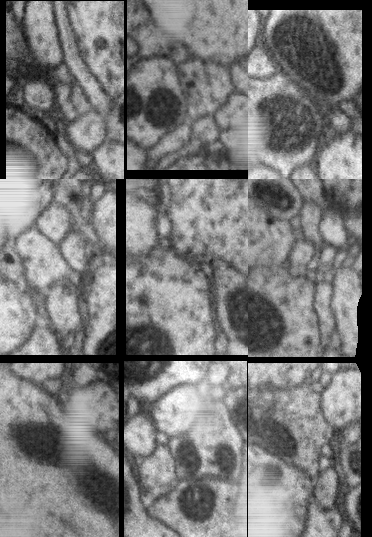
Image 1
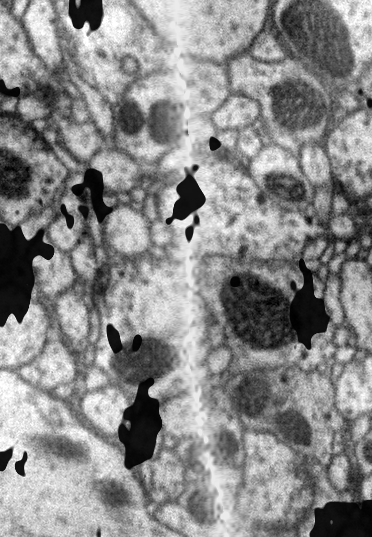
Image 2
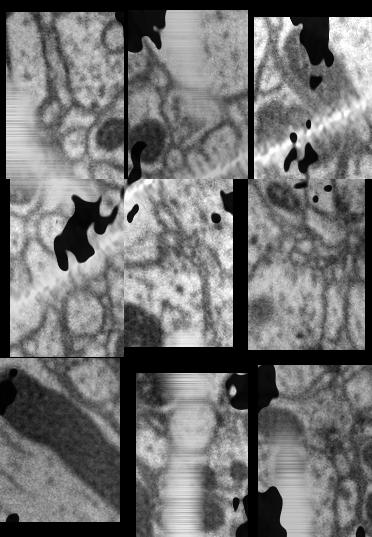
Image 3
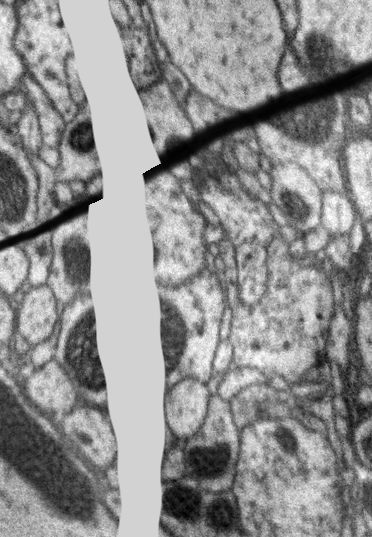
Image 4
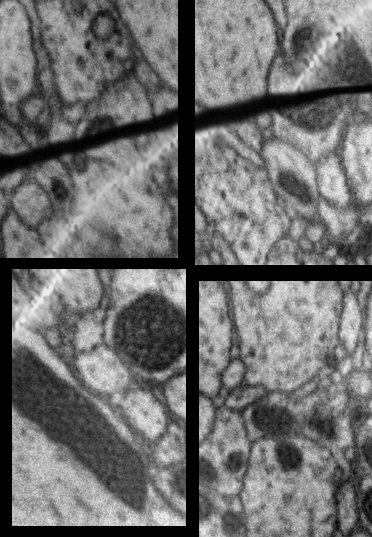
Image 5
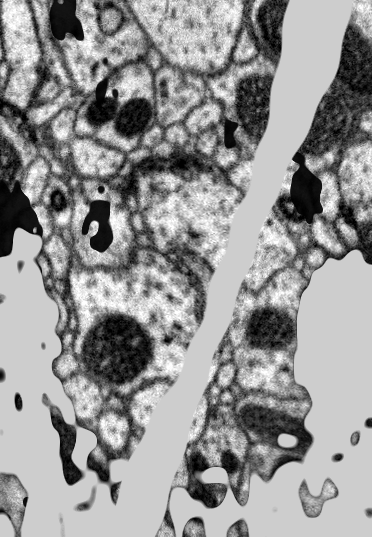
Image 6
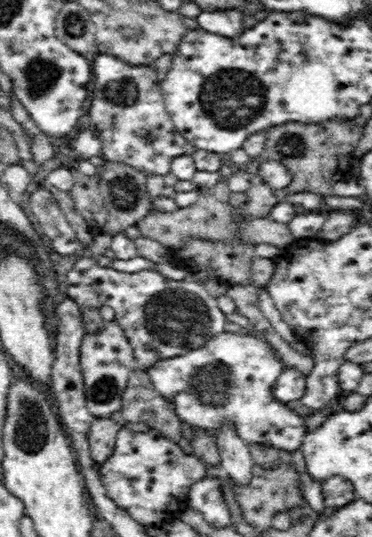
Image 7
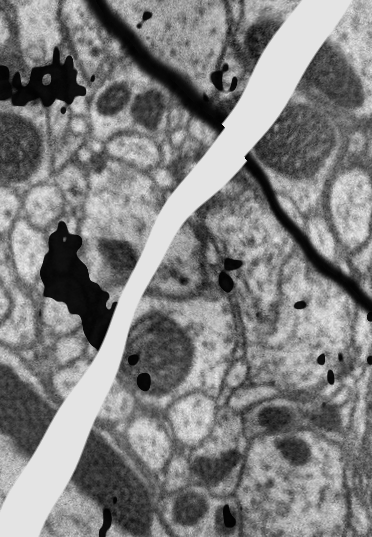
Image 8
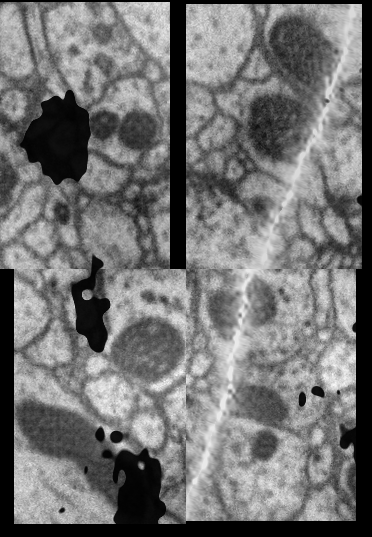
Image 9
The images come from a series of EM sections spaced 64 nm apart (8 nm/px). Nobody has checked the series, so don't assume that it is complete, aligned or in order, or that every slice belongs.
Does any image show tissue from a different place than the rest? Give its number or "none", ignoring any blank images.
7

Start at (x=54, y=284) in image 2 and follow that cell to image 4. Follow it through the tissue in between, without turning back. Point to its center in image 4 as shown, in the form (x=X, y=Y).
(x=11, y=262)

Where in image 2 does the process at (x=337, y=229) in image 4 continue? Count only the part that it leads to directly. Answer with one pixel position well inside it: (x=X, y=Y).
(x=314, y=160)

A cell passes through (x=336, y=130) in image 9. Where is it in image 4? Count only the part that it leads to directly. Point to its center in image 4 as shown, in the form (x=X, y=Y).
(x=366, y=164)

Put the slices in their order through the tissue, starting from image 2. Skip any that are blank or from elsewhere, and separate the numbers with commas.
2, 1, 9, 6, 3, 5, 8, 4

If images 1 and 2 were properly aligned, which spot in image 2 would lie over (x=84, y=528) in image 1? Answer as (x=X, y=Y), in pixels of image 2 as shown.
(x=91, y=532)

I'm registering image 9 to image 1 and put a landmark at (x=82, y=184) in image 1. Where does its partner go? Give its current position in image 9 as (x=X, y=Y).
(x=71, y=196)

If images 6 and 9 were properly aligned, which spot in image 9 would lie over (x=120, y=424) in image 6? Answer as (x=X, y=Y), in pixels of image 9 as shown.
(x=153, y=425)

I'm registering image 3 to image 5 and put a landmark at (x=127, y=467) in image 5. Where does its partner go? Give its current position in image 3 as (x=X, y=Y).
(x=114, y=474)

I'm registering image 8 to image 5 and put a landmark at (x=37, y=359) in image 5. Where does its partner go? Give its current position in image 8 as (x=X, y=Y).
(x=16, y=378)

